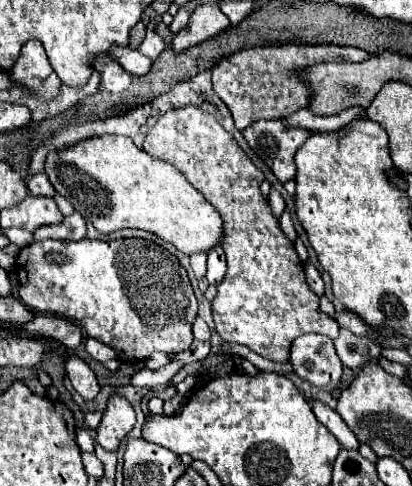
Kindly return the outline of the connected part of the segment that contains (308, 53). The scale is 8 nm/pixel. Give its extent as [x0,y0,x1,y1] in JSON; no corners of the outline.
[213,45,369,129]

